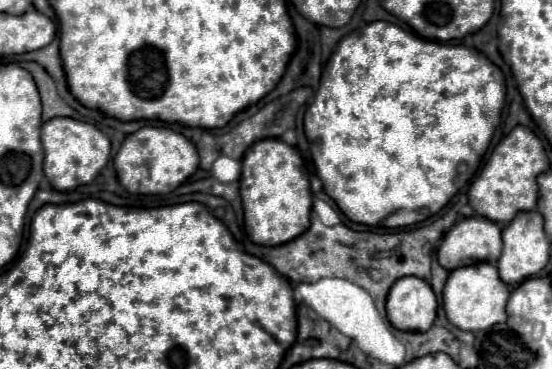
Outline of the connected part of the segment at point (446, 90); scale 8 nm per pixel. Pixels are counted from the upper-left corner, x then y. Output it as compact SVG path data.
M384 20L368 24L360 34L350 34L342 38L334 54L330 56L326 70L322 72L320 88L316 92L312 106L308 106L304 114L304 130L310 142L310 154L312 154L316 172L324 184L326 194L338 204L342 214L346 214L352 222L358 222L358 224L404 228L404 226L418 224L434 216L472 178L472 174L476 174L480 160L486 154L495 130L502 129L501 112L504 107L504 92L506 88L504 88L502 70L474 48L466 48L460 44L442 44L442 42L422 40L420 36L414 36L412 32L396 24L384 22Z

